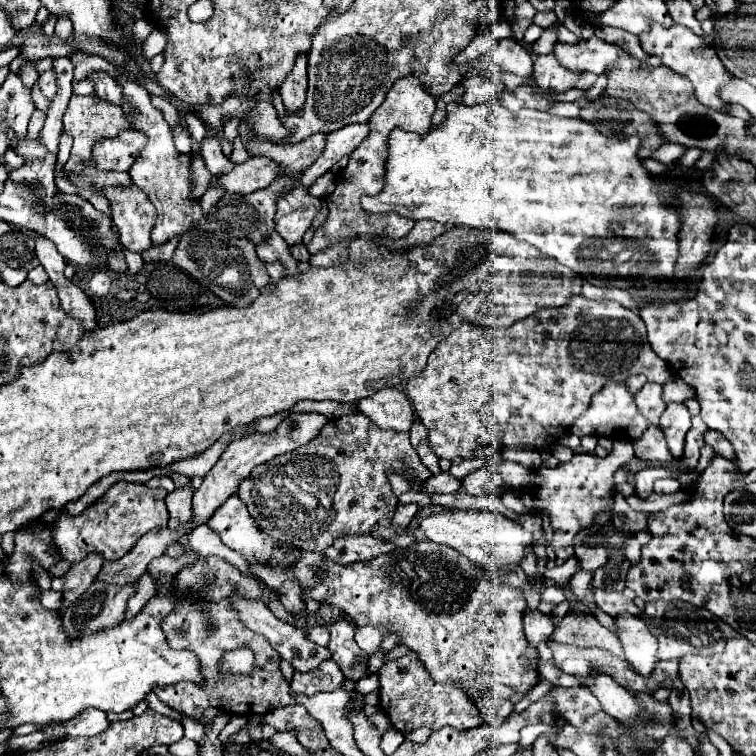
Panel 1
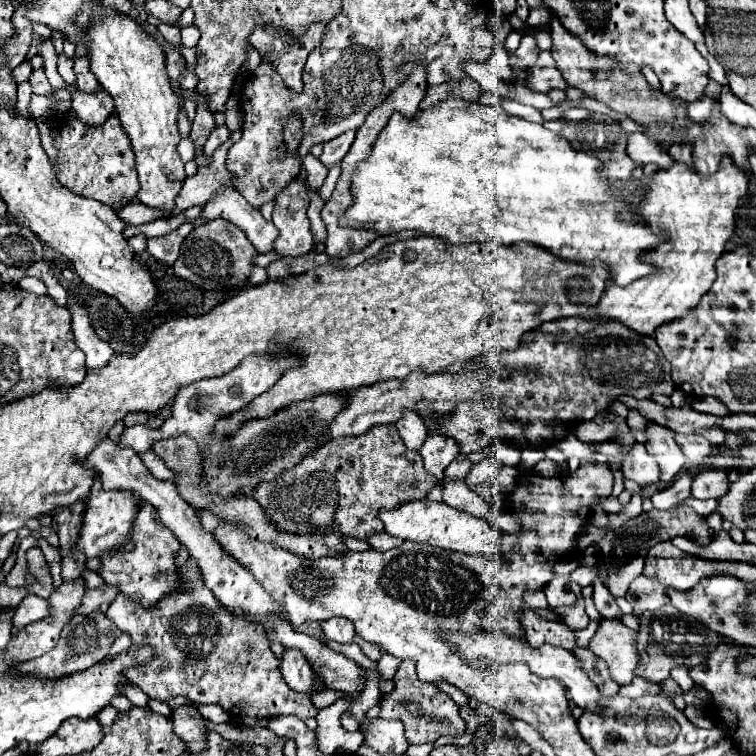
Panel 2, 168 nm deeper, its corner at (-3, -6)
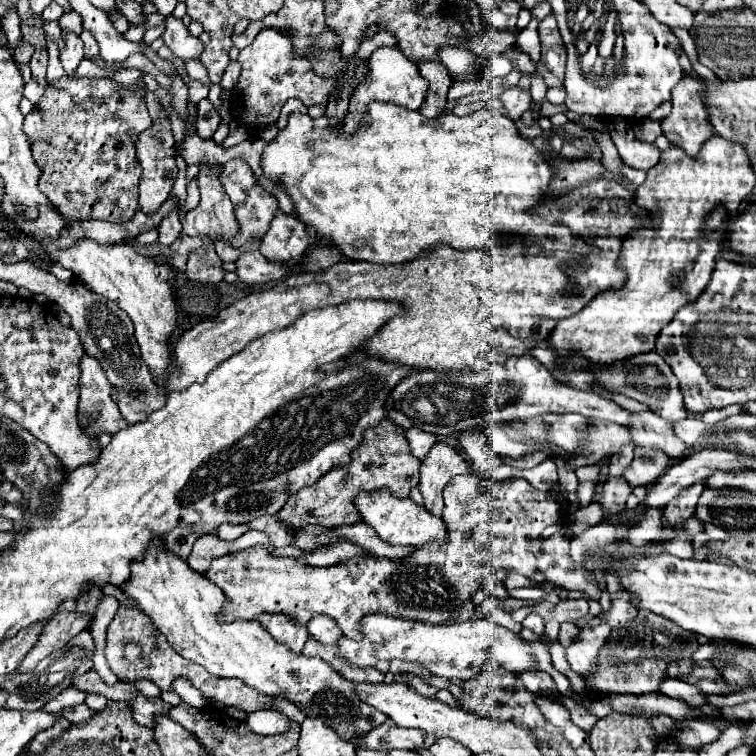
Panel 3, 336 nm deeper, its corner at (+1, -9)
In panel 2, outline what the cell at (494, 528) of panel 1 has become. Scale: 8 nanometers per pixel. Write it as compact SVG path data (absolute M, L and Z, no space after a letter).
M427 498L417 502L407 502L395 510L381 510L379 518L383 520L385 532L389 536L399 536L403 540L413 540L413 542L427 542L431 546L439 546L463 554L481 554L485 558L493 556L497 538L503 534L483 518L475 518L467 512L447 506L445 502L431 502Z

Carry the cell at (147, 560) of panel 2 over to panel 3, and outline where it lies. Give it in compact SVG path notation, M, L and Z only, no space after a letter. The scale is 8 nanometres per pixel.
M157 541L151 545L149 555L141 563L131 565L131 579L125 585L121 585L121 589L127 597L139 603L139 609L151 617L157 631L167 637L169 645L181 657L197 665L203 665L215 677L241 679L245 685L257 689L263 695L281 697L295 703L307 717L321 717L321 721L329 725L339 737L345 737L345 741L351 741L355 735L369 733L369 729L375 729L387 719L385 713L373 709L371 705L365 705L365 701L361 701L355 695L355 683L347 681L339 671L335 671L321 657L305 657L305 655L293 653L287 645L275 641L257 621L231 623L231 625L221 623L217 619L217 613L227 605L227 597L221 593L221 589L213 585L211 581L207 581L205 575L195 573L183 559L171 555L165 549L165 545L157 545Z

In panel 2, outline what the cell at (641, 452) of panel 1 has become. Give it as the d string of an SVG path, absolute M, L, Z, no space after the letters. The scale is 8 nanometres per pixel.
M635 442L631 452L627 454L623 462L623 472L625 472L625 478L631 478L641 486L659 482L659 466L655 458L647 452L645 444L639 444L639 442Z

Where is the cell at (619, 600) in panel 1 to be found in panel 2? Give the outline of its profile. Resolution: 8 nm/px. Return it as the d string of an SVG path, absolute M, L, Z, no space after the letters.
M597 580L597 582L593 582L593 588L595 588L593 590L593 600L595 600L595 606L601 612L601 616L603 618L621 618L623 612L619 610L615 598L609 594L605 584Z

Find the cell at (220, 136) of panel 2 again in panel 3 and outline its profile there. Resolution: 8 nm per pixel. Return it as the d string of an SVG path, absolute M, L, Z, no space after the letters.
M201 99L197 103L197 135L201 139L211 139L219 123L221 123L221 117L213 107L213 103L209 99Z

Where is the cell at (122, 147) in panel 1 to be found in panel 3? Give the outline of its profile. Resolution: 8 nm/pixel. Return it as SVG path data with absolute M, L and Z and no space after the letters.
M51 85L45 87L45 95L27 115L23 131L33 141L33 157L43 169L39 189L65 221L101 219L119 223L133 219L139 209L137 187L141 177L135 141L151 123L143 89L135 93L119 89L99 103L93 99L73 103L69 93Z

